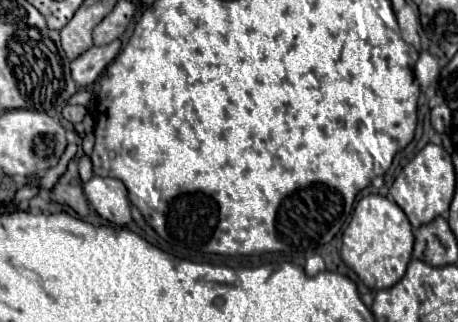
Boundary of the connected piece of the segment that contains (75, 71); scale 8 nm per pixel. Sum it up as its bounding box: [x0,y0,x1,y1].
[70,40,120,86]

